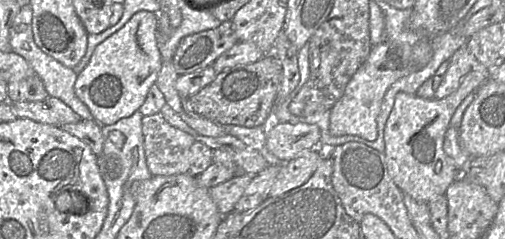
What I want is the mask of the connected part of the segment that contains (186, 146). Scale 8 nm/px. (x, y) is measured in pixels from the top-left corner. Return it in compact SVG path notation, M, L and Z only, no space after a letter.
M161 114L143 116L142 132L147 167L154 176L189 174L197 176L213 163L213 150L193 136L170 125Z

